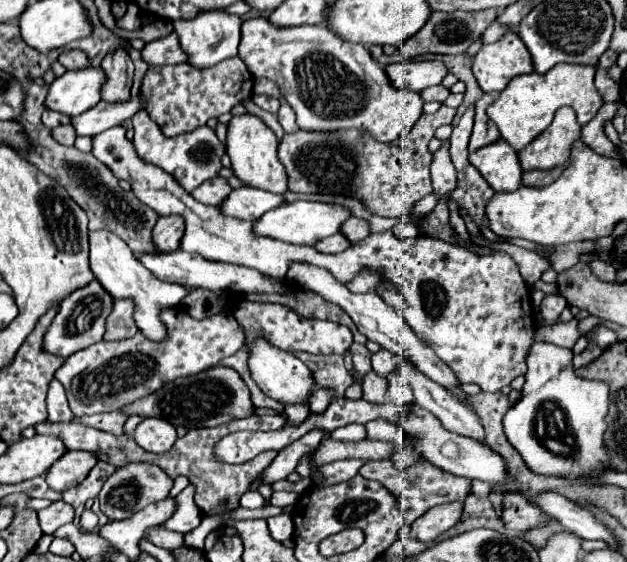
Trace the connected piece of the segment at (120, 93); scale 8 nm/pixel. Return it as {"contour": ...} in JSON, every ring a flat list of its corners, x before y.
{"contour":[[116,50,102,60,100,68,106,74,102,100,104,102,126,102,130,98,132,72,134,72,130,56,124,50]]}

